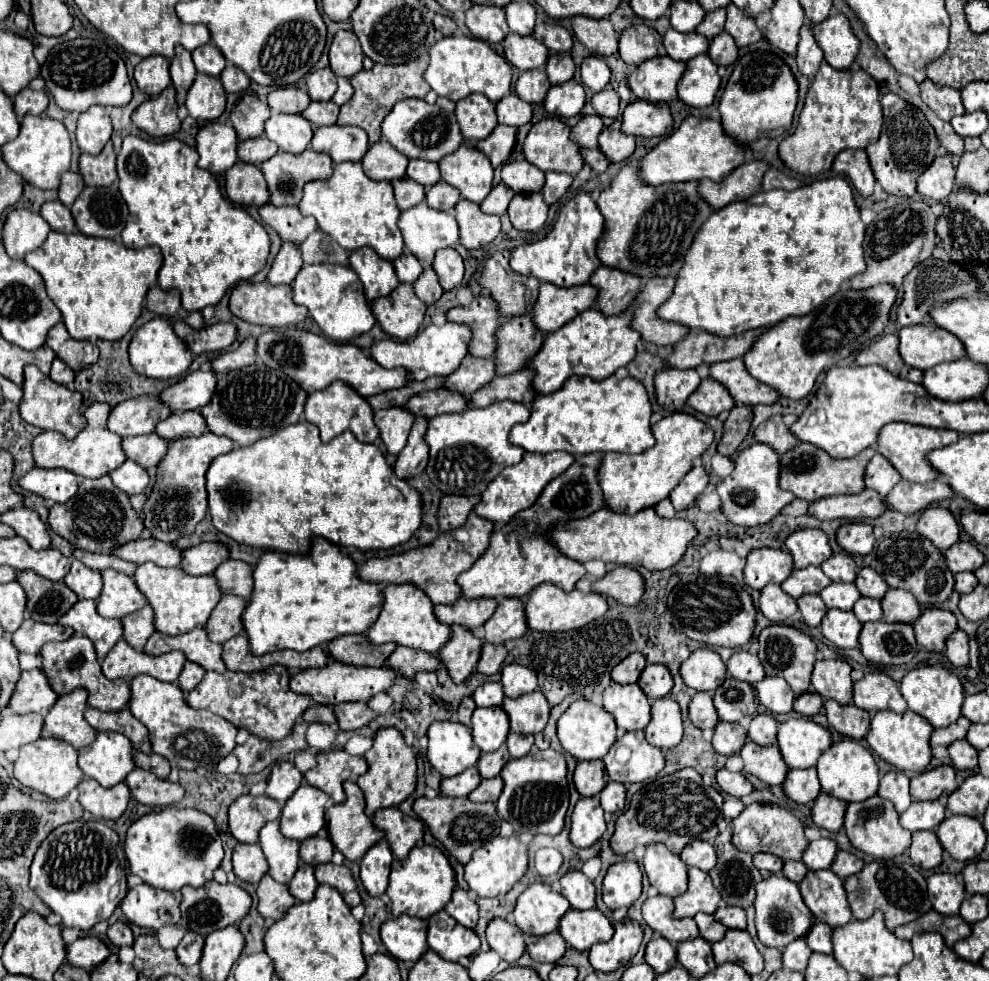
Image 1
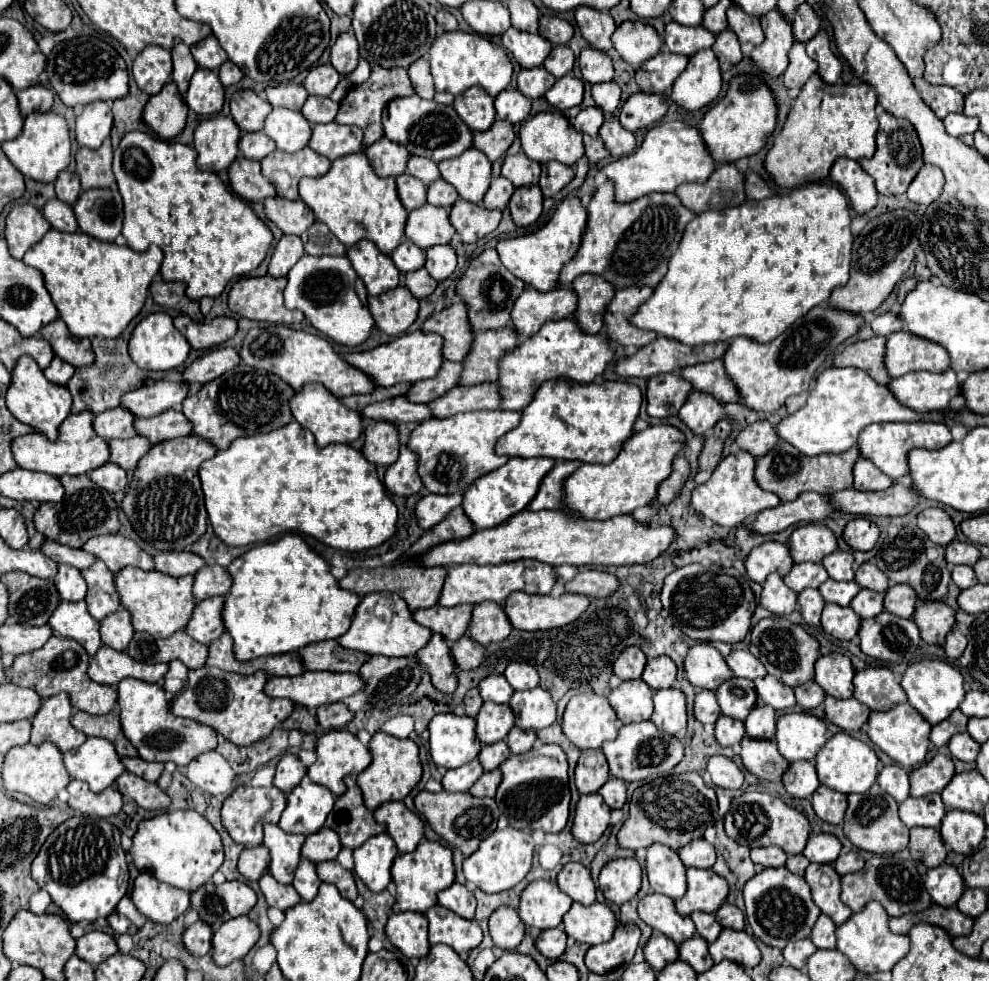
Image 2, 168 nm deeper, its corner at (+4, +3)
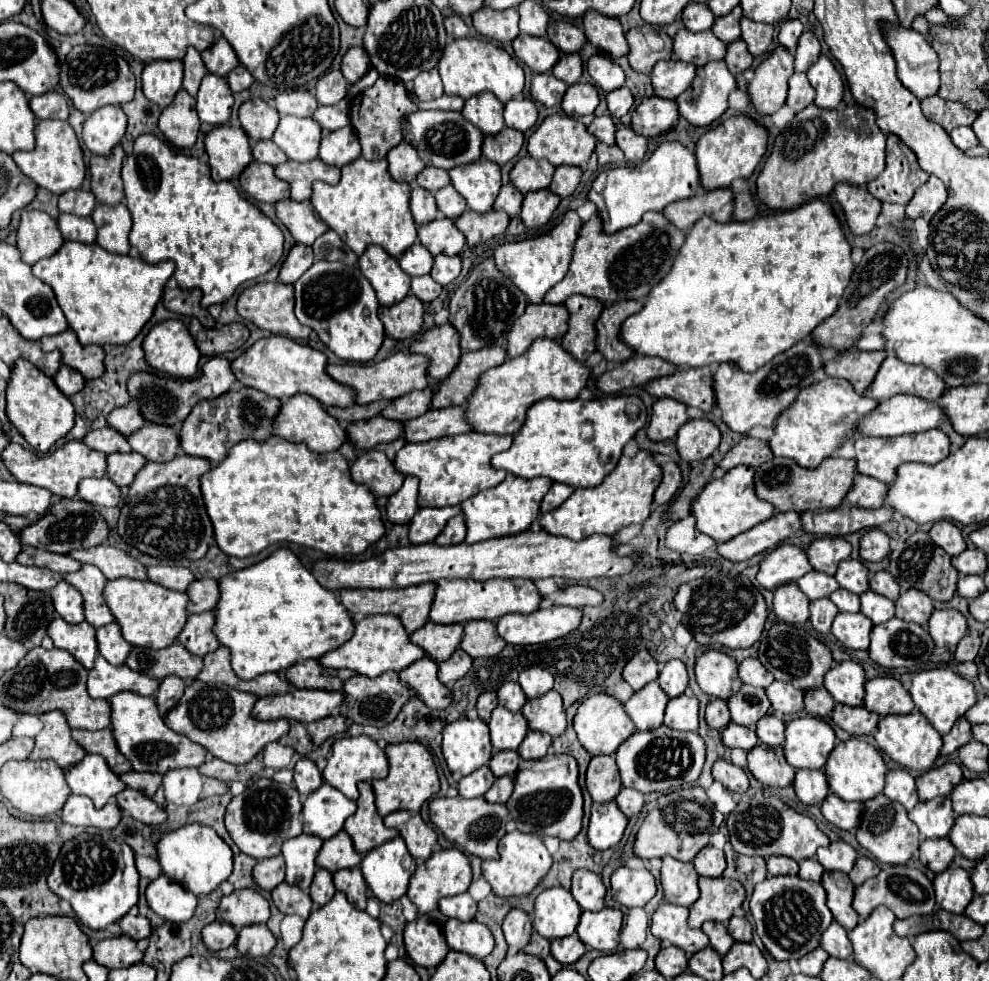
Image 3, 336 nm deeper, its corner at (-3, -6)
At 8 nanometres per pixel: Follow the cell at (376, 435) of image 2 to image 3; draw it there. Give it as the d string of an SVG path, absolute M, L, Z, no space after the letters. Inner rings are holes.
M367 450L363 456L359 456L351 466L351 478L357 484L365 484L377 498L393 496L405 480L379 450Z

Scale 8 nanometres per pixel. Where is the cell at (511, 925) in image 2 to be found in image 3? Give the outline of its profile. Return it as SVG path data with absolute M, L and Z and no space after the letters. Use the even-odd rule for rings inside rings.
M513 908L503 922L503 934L509 946L521 950L531 940L531 934L533 934L533 922L529 914L525 910Z

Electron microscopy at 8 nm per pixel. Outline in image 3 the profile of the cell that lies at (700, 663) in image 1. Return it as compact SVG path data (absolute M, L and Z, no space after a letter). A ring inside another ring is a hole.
M707 650L697 658L695 664L697 684L711 698L731 698L743 686L737 676L737 662L721 650Z

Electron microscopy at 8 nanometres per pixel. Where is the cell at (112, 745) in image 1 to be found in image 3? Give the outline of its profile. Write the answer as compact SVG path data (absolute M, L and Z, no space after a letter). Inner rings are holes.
M87 754L81 764L67 768L65 780L73 794L89 796L95 808L103 808L115 794L125 790L125 784L117 774L111 774L105 758L99 754Z

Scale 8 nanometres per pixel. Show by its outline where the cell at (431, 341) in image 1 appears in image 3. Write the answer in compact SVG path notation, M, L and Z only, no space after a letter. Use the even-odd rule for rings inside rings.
M409 352L393 354L377 364L365 364L365 366L363 364L329 364L327 366L327 374L335 382L345 384L355 390L355 404L369 404L369 402L375 402L381 398L395 400L413 390L423 390L429 386L429 378L427 378L425 370L427 370L427 358L421 358L421 356L409 354Z

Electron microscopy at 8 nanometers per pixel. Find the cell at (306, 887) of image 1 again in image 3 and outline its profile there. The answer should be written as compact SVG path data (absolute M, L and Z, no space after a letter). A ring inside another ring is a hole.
M319 868L315 872L313 884L309 888L309 896L313 898L313 902L323 906L333 898L333 894L335 894L335 886L333 886L333 880L331 880L331 872L327 872L325 868Z

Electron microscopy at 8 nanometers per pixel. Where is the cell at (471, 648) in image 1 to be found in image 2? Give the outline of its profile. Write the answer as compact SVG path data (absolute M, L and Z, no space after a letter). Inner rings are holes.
M434 633L432 639L428 641L428 645L418 651L418 661L432 675L432 683L436 689L440 689L444 693L454 693L454 689L458 685L456 663L452 661L450 645L438 633Z

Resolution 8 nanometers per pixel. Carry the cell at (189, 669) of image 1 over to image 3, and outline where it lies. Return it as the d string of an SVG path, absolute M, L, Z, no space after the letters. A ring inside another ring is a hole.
M175 676L163 678L161 684L159 684L159 690L157 690L157 694L155 694L157 708L159 708L161 712L171 710L171 708L179 702L179 698L183 696L183 690L185 690L185 682L183 682L181 678L175 678Z

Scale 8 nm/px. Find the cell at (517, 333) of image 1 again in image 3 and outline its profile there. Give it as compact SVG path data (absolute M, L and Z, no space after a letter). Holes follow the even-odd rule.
M499 346L461 354L455 370L445 380L435 384L435 398L431 400L431 408L463 406L471 392L475 390L479 374L503 364L505 358L507 354Z

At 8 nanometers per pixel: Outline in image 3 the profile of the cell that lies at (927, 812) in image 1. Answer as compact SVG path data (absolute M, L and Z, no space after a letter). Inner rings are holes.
M947 796L917 802L909 812L909 818L917 824L922 838L945 838L955 822L951 800Z

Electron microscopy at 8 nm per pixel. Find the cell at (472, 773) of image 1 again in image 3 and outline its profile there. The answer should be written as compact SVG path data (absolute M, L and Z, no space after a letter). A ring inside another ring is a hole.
M483 766L475 772L471 772L469 776L463 776L459 782L459 794L463 798L477 798L483 796L495 782L495 776L491 774L489 766Z

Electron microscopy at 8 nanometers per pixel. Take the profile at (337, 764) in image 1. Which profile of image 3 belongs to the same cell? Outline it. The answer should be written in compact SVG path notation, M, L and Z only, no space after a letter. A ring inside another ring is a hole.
M369 736L339 738L339 740L335 740L335 744L333 744L333 756L327 760L327 766L325 766L325 770L323 770L323 780L329 782L331 786L335 786L337 790L341 790L347 798L357 800L357 798L359 798L357 784L359 784L359 782L385 778L387 772L389 772L387 754L385 754L383 748L379 748L379 744L377 744L375 740L371 740Z

